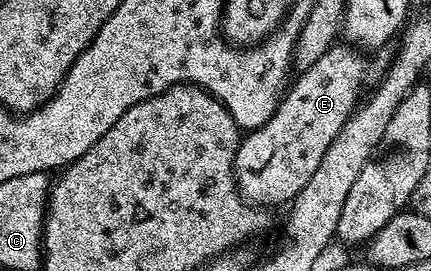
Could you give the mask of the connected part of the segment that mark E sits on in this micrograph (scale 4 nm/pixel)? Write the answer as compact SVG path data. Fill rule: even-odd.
M348 45L343 46L331 46L322 57L318 58L318 61L315 61L314 65L299 72L285 90L270 121L266 121L266 125L262 125L257 131L247 132L241 138L234 161L236 188L248 202L265 209L272 209L275 203L291 204L296 195L302 193L302 185L306 185L306 181L310 181L310 177L314 177L314 169L318 169L318 164L322 162L326 149L330 149L330 141L334 141L334 137L338 137L342 125L346 125L346 121L356 110L358 106L356 97L359 95L360 85L364 81L364 69L366 73L366 59L364 61L360 56L363 54L359 50Z

